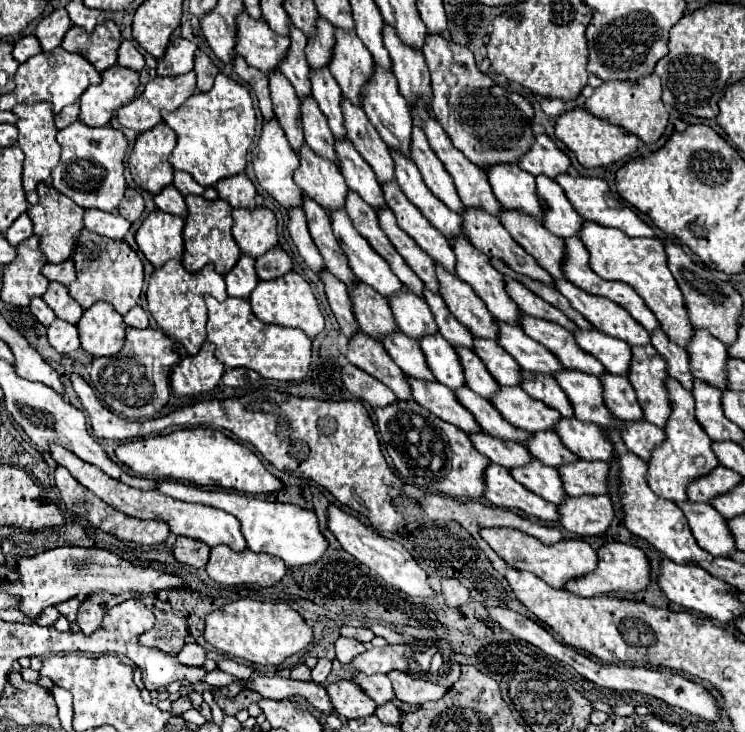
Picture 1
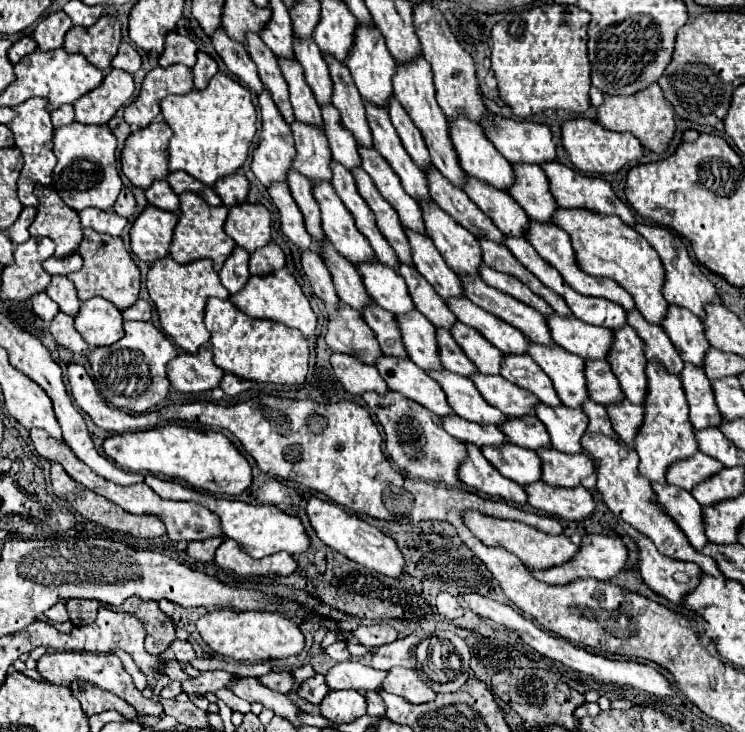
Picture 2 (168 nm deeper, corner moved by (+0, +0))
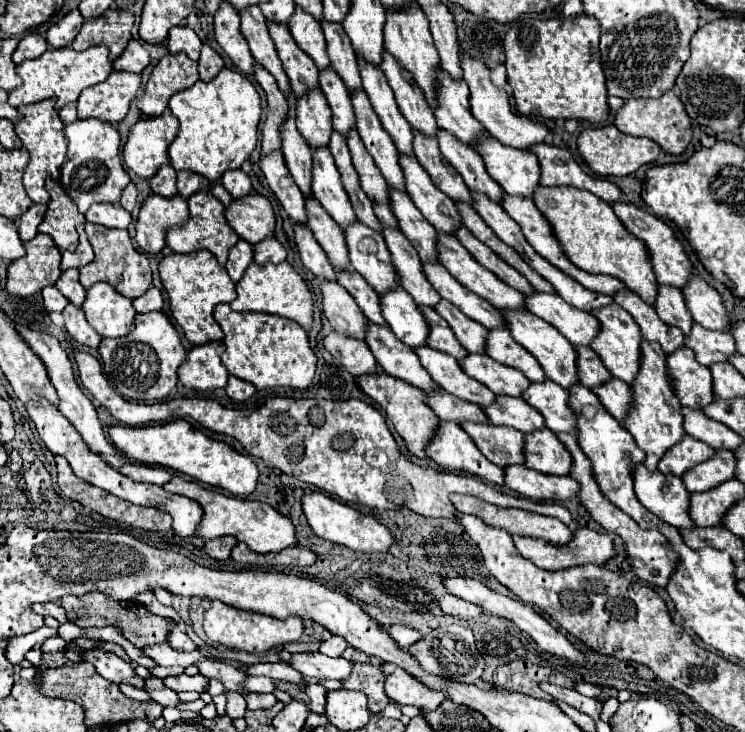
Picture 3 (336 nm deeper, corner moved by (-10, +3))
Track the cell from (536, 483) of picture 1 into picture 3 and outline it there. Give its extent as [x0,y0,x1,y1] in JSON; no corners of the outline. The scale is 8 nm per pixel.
[462,421,524,467]

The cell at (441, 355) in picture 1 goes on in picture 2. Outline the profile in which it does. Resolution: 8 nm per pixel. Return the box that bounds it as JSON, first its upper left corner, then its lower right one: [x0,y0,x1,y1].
[396,312,444,372]

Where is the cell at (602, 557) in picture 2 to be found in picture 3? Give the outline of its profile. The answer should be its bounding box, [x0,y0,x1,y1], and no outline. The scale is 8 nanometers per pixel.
[512,529,614,571]

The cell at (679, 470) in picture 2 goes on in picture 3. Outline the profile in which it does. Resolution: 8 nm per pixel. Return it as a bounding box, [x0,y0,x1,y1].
[658,435,714,475]

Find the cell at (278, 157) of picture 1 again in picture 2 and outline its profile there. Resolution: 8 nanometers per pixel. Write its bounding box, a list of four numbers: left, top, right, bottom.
[252,90,296,186]

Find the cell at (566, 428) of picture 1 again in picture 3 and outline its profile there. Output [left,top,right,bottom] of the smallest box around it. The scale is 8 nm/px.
[522,379,576,433]

